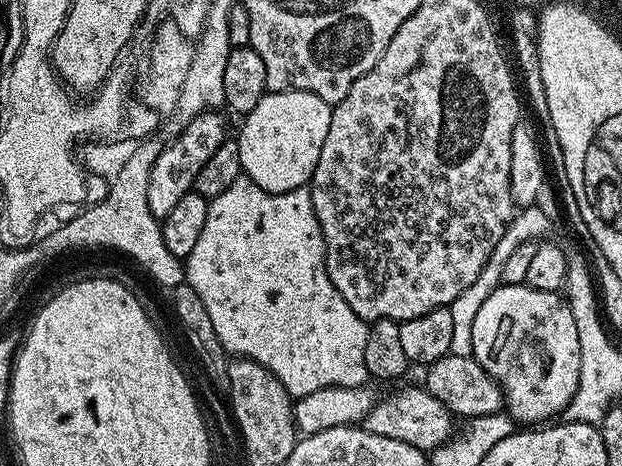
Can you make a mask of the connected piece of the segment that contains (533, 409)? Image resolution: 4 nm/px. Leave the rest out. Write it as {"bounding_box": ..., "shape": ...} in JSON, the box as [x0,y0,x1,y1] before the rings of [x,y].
{"bounding_box":[473,284,580,424],"shape":[[[526,284],[496,286],[473,319],[473,356],[503,390],[506,413],[516,423],[543,424],[558,419],[577,392],[580,373],[580,341],[573,315],[558,293],[541,292]]]}

